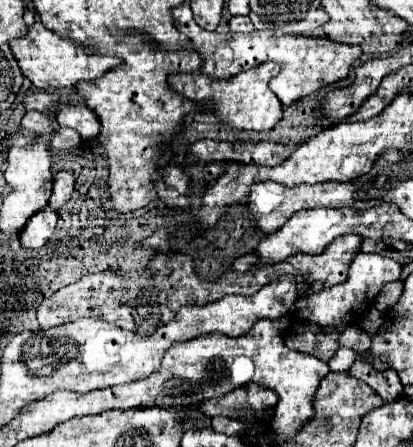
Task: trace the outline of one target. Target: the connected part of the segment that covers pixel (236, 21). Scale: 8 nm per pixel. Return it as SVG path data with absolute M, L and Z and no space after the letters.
M232 16L230 20L230 30L232 32L252 32L254 26L248 16Z

